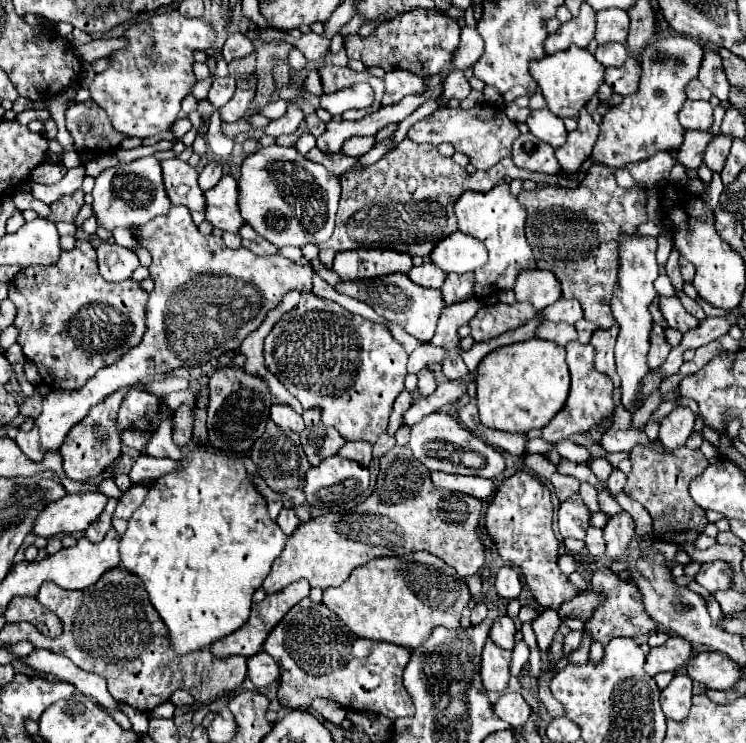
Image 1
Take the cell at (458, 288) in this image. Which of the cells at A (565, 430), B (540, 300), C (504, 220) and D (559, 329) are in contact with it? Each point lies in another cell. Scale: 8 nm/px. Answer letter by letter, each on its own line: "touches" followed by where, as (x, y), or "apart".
A: apart
B: apart
C: touches (473, 283)
D: apart

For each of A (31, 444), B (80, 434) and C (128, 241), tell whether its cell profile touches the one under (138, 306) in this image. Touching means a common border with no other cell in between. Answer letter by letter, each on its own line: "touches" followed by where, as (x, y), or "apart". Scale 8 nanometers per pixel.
A: touches (112, 362)
B: apart
C: apart

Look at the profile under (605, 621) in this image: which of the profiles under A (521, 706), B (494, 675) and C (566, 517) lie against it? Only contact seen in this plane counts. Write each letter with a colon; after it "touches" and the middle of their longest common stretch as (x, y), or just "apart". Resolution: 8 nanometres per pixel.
A: apart
B: apart
C: apart

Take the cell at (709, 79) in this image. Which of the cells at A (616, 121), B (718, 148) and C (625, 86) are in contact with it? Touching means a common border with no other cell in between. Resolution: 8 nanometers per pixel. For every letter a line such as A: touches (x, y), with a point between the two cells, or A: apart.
A: touches (701, 60)
B: apart
C: apart

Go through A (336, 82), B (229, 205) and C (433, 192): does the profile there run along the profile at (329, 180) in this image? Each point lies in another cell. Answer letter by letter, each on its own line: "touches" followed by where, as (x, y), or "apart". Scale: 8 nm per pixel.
A: apart
B: touches (238, 202)
C: touches (336, 213)

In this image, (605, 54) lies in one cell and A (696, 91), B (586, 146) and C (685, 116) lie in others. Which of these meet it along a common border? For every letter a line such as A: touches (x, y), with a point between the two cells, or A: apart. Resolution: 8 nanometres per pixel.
A: apart
B: apart
C: apart

